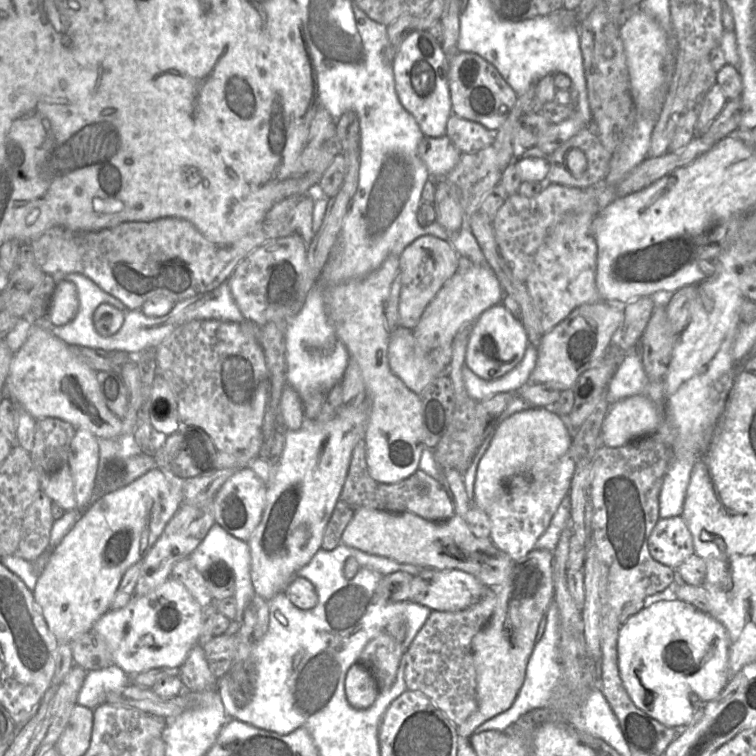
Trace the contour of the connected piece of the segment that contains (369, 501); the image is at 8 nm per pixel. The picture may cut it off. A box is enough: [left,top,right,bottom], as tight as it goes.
[321,439,455,551]

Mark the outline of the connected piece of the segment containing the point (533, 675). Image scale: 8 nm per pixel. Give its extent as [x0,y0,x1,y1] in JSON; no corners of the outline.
[474,601,561,733]

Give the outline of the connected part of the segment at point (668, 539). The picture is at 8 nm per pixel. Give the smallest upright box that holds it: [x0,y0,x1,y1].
[649,516,694,569]

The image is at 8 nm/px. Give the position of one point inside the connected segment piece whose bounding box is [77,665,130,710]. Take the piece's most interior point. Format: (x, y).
(97, 684)

